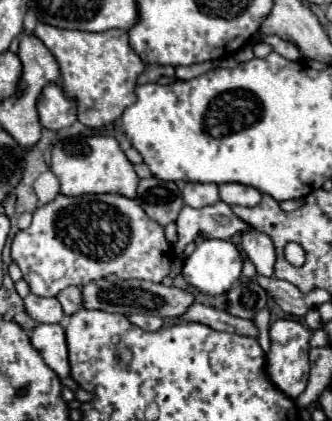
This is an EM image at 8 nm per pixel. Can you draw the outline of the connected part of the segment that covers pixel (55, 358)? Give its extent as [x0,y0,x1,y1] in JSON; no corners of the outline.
[30,325,70,377]

